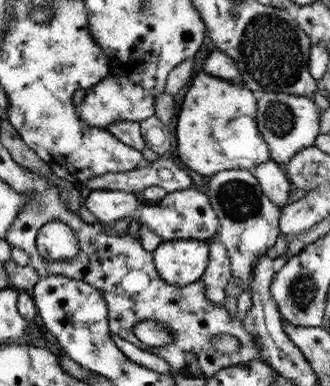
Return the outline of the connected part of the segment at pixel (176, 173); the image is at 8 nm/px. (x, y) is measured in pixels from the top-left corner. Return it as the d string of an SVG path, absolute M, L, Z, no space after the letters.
M169 157L144 163L135 170L109 173L77 185L79 190L118 190L138 194L151 186L159 186L166 193L192 189L192 178Z

